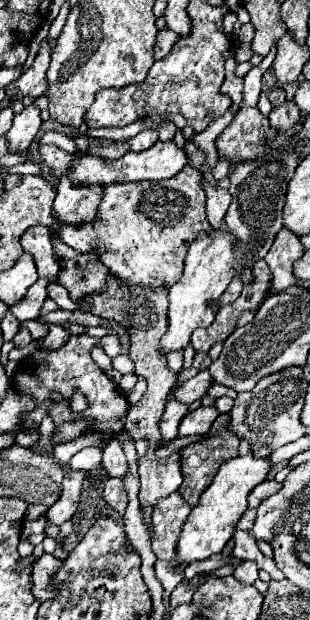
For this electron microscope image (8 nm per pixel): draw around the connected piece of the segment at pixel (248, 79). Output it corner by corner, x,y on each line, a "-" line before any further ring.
273,45
269,54
265,56
262,62
251,68
251,72
243,78
243,100
241,106
257,106
259,102
259,94
261,94
261,78
266,70
272,65
276,56
276,45

